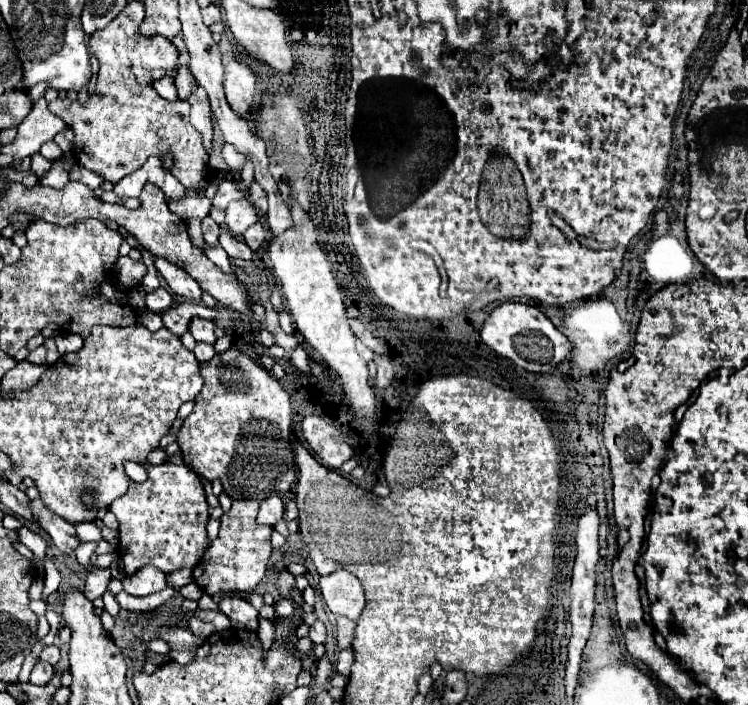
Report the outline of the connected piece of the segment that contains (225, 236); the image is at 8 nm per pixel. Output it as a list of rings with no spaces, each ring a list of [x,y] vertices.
[[[220,231],[220,245],[228,253],[228,257],[232,257],[232,259],[244,259],[244,261],[254,259],[254,251],[242,239],[234,237],[228,231]]]

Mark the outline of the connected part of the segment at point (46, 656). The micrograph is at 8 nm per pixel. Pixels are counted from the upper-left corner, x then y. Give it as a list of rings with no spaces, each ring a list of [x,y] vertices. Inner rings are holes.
[[[46,645],[46,647],[42,649],[42,653],[40,653],[40,659],[42,659],[42,661],[48,661],[50,665],[56,665],[58,659],[60,659],[60,649],[58,649],[56,645]]]

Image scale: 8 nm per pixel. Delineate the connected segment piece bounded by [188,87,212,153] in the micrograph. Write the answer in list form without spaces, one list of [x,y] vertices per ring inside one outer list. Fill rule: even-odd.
[[[196,87],[196,91],[190,95],[188,101],[192,105],[190,123],[202,133],[206,153],[212,153],[212,111],[206,99],[206,91],[202,87]]]

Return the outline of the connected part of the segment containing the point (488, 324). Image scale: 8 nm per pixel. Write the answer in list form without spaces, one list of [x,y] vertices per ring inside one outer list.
[[[506,301],[488,313],[484,325],[480,327],[480,337],[498,355],[512,359],[516,365],[532,373],[548,373],[572,351],[572,343],[552,325],[544,313],[538,311],[538,307],[514,301]]]

